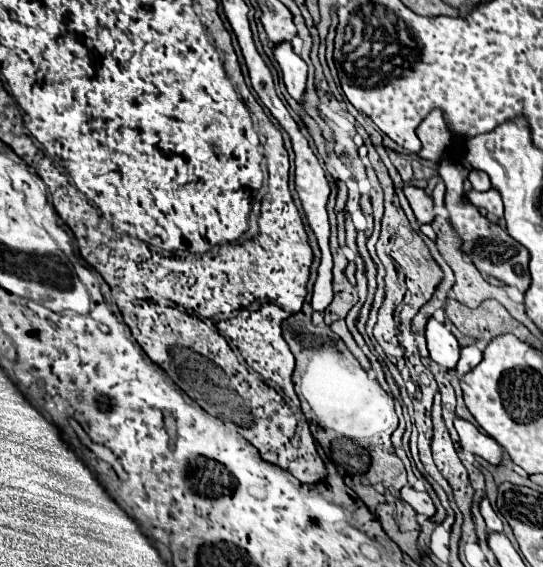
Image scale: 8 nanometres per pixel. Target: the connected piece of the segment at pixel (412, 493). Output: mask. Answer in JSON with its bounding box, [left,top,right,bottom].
[400,486,436,518]

